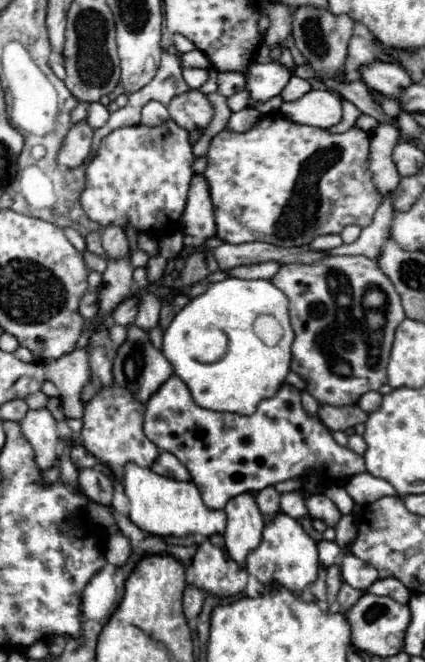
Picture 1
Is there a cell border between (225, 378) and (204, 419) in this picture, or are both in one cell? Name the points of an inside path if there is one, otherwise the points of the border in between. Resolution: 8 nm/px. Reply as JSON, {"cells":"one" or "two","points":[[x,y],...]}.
{"cells":"two","points":[[174,373],[185,383],[197,406],[219,412],[232,412],[242,415],[254,414],[257,411],[258,405],[263,400],[272,398],[279,390]]}

